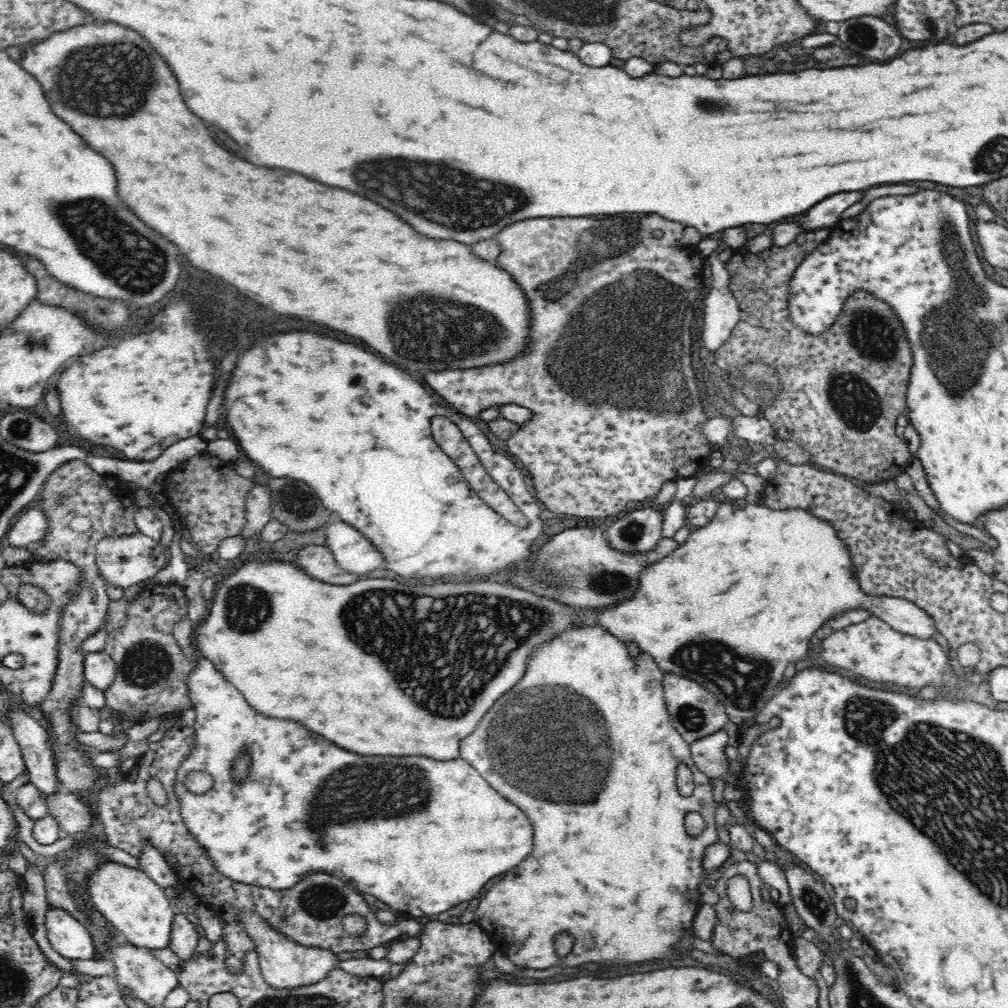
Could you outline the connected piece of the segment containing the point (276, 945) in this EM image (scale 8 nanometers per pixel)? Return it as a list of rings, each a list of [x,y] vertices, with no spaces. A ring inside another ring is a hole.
[[[256,912],[246,913],[242,918],[243,927],[257,944],[255,951],[259,956],[260,973],[264,983],[275,990],[292,990],[302,986],[318,984],[329,975],[330,971],[341,969],[338,965],[342,962],[337,954],[320,947],[302,946],[274,931],[266,925]]]

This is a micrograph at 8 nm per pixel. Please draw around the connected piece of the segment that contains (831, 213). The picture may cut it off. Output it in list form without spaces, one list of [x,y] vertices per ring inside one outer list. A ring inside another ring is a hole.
[[[840,192],[836,196],[830,196],[828,200],[822,200],[820,204],[814,204],[804,216],[788,221],[798,223],[803,228],[803,232],[830,229],[841,219],[840,214],[848,206],[858,202],[860,196],[862,196],[862,192]]]

